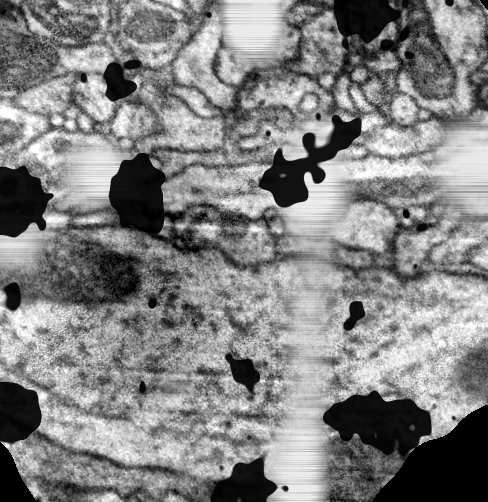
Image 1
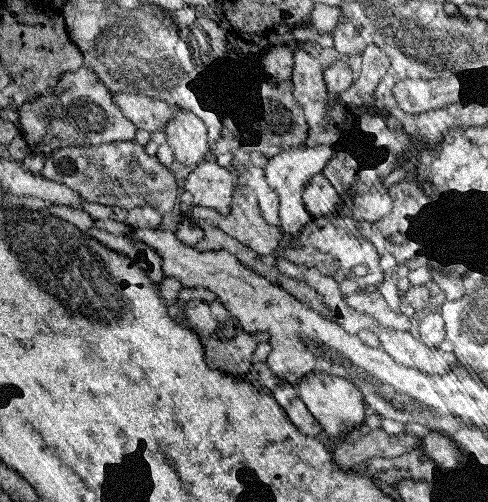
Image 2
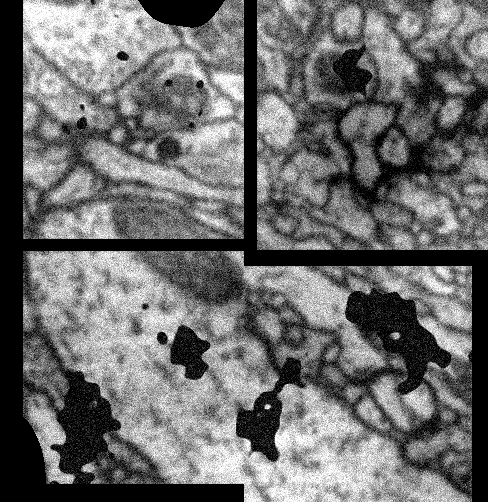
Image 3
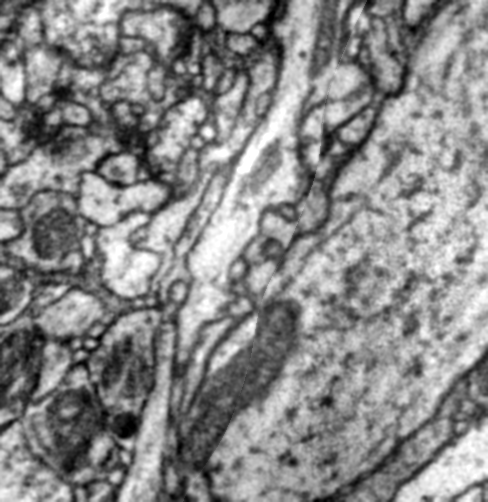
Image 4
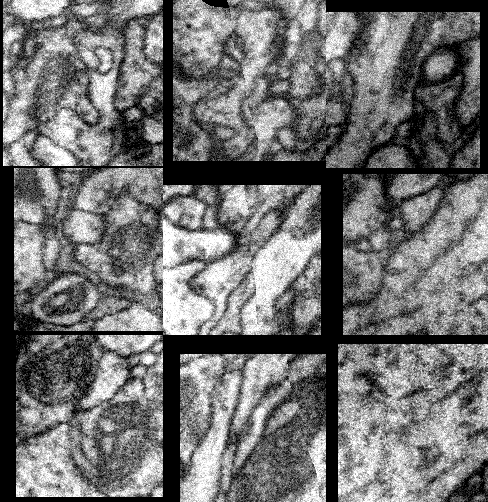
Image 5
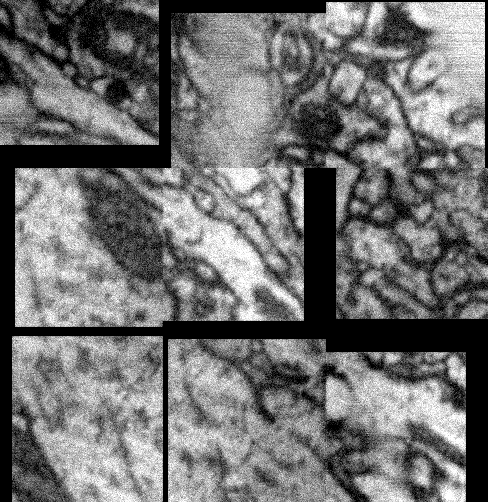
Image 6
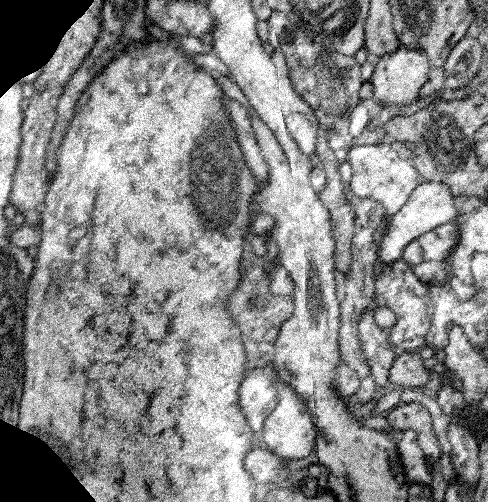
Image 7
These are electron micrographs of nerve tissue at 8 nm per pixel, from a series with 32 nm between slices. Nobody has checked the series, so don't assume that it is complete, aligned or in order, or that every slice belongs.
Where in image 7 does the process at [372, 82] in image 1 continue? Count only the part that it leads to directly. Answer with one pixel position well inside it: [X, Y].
[408, 371]

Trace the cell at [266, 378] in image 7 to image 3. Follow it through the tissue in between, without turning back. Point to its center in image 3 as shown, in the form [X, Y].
[368, 411]

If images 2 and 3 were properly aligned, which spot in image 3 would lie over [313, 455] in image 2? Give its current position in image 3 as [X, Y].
[387, 454]

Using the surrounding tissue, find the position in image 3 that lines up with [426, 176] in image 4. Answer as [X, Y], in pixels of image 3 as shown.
[315, 477]

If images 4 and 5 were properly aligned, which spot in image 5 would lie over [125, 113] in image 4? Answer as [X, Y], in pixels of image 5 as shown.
[216, 134]

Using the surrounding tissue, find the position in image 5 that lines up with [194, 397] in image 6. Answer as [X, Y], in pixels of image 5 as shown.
[427, 299]

